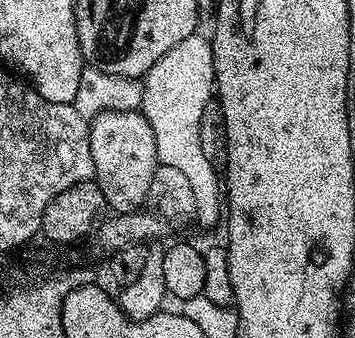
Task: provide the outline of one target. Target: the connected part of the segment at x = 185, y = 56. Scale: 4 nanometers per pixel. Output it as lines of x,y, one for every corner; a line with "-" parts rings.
201,34
183,38
179,46
171,46
171,50
151,66
143,81
145,89
139,111
150,123
158,161
186,176
195,198
196,223
205,228
213,228
216,224
218,227
223,216
223,184
211,162
203,158
203,146
199,142
203,106
215,96
212,43
206,37
204,40

